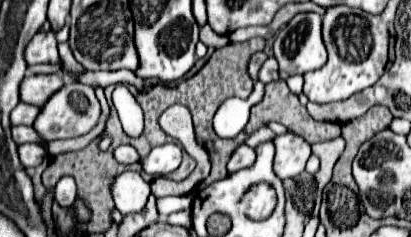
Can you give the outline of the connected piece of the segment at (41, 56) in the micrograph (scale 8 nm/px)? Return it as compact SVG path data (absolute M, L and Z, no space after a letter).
M38 32L34 36L34 40L30 40L30 44L26 46L26 64L28 66L34 66L34 64L52 64L52 62L58 62L60 56L58 56L58 50L56 50L56 36L54 32L48 32L48 34L42 34Z

